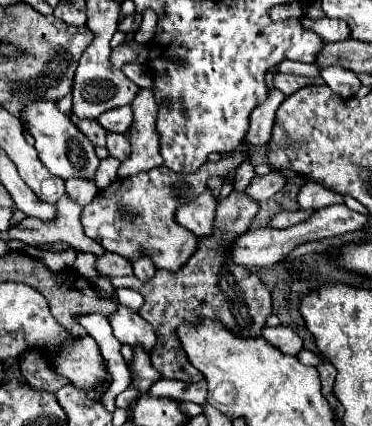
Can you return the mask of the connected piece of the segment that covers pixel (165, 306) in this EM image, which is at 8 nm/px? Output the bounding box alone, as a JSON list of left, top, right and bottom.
[113,193,271,383]

